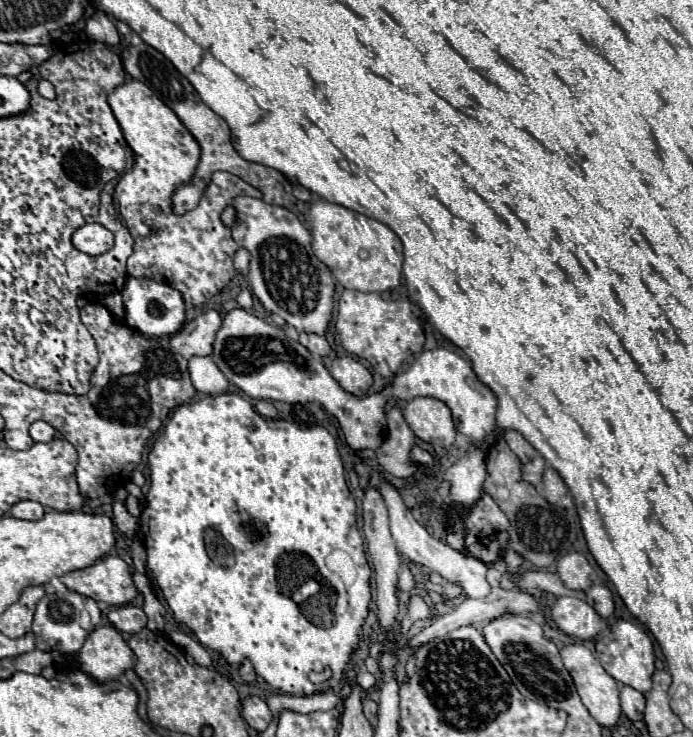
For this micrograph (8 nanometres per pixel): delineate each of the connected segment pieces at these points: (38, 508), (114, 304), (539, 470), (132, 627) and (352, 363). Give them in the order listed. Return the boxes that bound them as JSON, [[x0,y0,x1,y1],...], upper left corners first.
[[11,501,45,521],[103,293,123,319],[523,457,545,485],[109,605,147,633],[331,355,373,395]]

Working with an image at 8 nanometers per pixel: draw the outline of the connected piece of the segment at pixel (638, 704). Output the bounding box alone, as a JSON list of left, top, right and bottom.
[621,687,645,721]

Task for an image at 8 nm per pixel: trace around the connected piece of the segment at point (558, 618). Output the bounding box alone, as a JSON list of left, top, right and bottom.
[551,597,607,641]

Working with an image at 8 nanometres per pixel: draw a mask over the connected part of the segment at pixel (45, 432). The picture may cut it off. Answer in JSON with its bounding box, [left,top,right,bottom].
[29,421,55,443]

